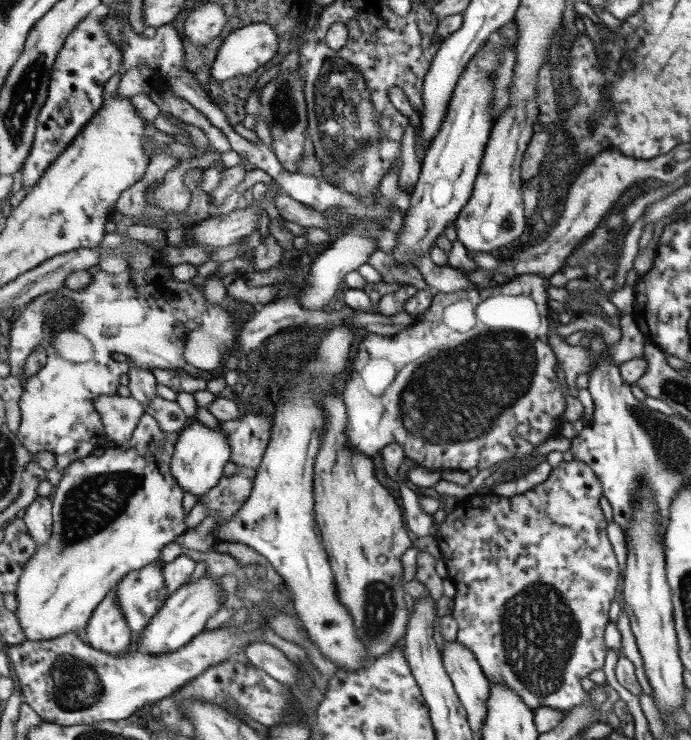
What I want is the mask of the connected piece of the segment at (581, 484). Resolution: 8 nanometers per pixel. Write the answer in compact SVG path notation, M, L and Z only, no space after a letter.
M580 460L564 461L558 468L553 468L550 479L540 487L530 490L527 494L520 494L508 498L504 495L488 492L485 495L475 494L466 499L458 501L454 508L448 511L447 517L439 528L439 534L436 536L439 548L443 553L442 562L443 571L457 585L457 594L454 597L455 608L454 617L459 623L459 640L472 648L479 657L480 664L483 665L484 672L487 672L488 678L492 683L507 685L528 704L528 707L539 708L552 707L555 710L565 713L568 717L581 705L588 705L591 702L589 692L582 688L580 680L584 680L593 670L602 668L604 658L606 658L606 633L604 628L608 624L608 610L612 600L616 598L618 590L618 562L614 556L614 550L608 542L606 536L606 520L600 510L600 498L602 498L602 489L600 480Z

